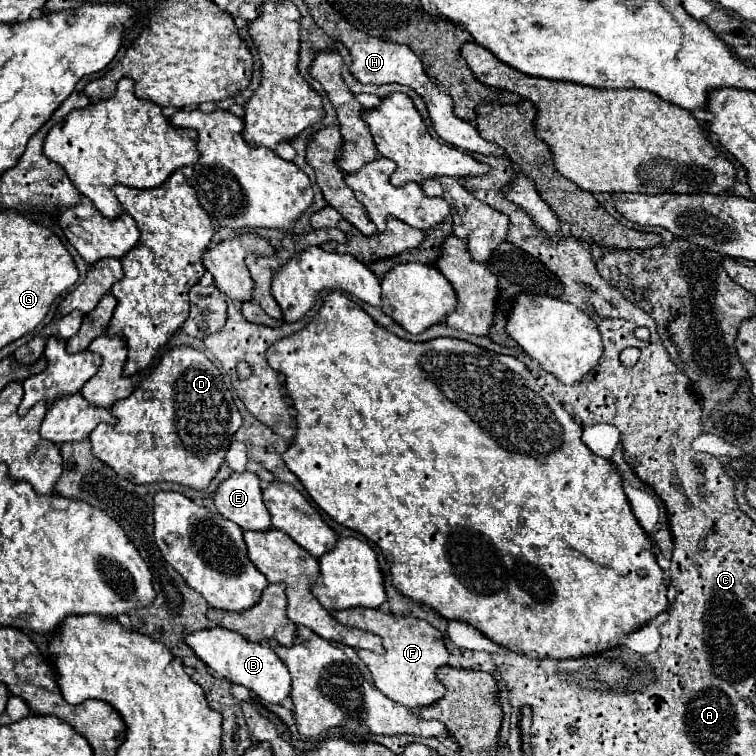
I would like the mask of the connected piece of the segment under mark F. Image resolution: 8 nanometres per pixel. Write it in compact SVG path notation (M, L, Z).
M350 608L348 612L332 612L332 616L344 626L374 632L384 640L384 654L380 656L370 650L356 650L362 662L368 666L376 688L384 696L402 706L408 706L414 712L418 712L422 706L434 704L436 700L440 700L440 696L444 696L446 688L438 682L436 670L448 664L450 654L444 646L442 634L432 624L404 614L386 614L374 608Z

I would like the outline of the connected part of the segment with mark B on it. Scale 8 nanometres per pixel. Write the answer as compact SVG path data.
M220 626L196 630L184 638L184 642L194 650L194 654L208 664L214 672L232 684L242 684L266 702L280 704L290 694L290 672L282 660L268 648L268 644L254 644L244 640L238 632L224 630Z

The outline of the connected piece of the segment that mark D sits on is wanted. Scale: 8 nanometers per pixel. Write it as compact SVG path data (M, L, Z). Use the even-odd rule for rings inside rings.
M192 346L166 350L140 386L128 398L112 404L110 412L116 416L116 424L98 424L90 434L96 458L136 484L164 480L194 490L204 490L216 476L232 436L242 424L222 372Z

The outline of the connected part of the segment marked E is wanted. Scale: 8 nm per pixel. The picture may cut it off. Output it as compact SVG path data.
M252 472L230 474L216 490L216 510L242 530L270 530L270 512L262 502L260 478Z

